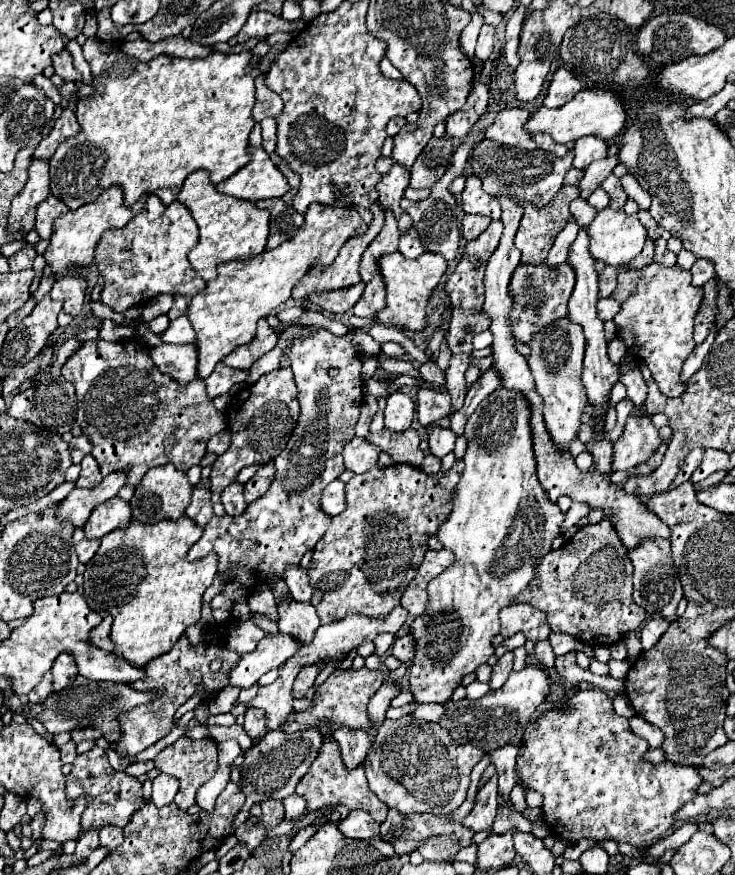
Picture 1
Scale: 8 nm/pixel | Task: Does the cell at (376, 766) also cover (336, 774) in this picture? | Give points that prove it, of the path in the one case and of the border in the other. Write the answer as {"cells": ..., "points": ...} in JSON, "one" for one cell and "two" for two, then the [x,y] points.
{"cells":"two","points":[[365,767],[369,790],[390,809]]}

